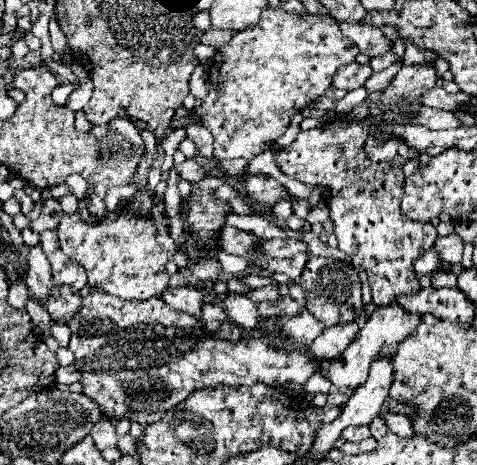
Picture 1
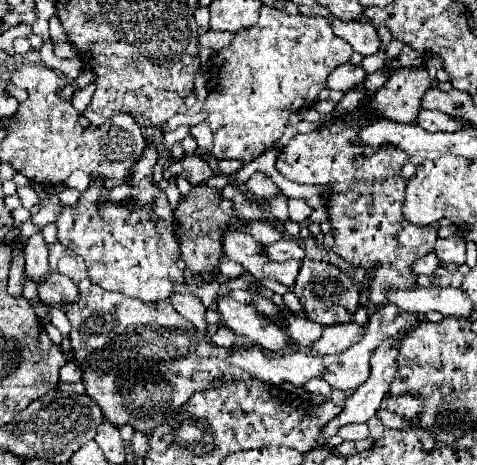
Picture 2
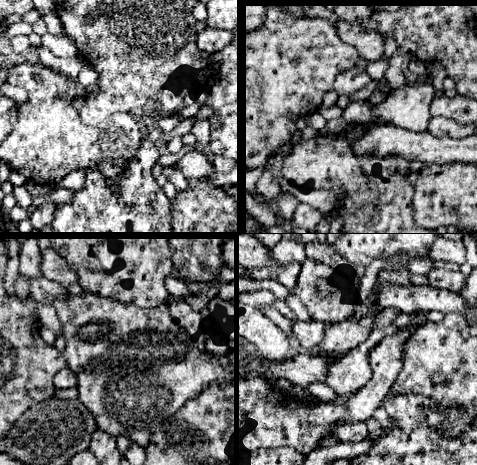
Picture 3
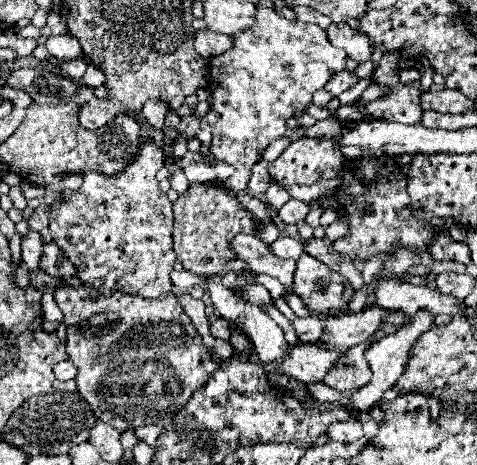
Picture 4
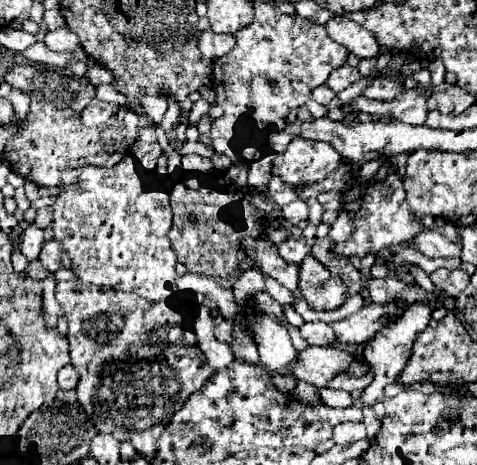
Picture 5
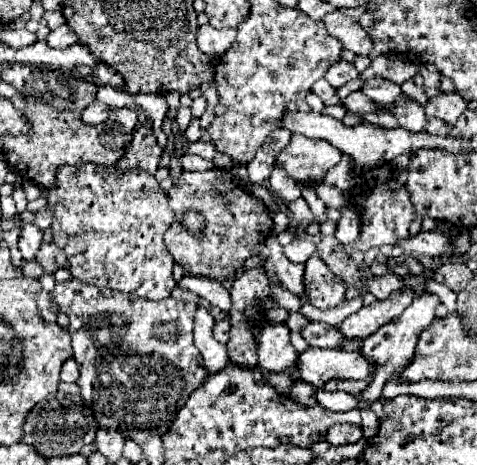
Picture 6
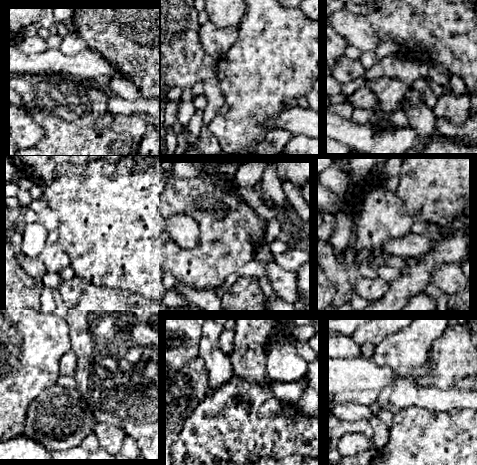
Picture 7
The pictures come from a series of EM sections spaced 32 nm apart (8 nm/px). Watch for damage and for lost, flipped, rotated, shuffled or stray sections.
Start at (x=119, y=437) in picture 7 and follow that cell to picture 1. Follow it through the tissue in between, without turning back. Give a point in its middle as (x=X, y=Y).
(x=104, y=435)

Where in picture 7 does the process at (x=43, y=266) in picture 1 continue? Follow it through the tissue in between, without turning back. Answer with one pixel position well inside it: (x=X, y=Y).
(x=34, y=237)

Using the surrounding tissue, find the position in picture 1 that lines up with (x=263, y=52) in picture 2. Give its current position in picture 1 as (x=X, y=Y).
(x=265, y=48)

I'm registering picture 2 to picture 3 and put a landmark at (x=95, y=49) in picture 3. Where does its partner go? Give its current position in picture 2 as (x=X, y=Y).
(x=97, y=50)

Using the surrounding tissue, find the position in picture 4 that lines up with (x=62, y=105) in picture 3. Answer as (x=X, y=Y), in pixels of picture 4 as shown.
(x=64, y=108)

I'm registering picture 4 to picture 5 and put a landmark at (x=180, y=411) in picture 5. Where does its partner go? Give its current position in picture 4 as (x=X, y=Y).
(x=185, y=409)

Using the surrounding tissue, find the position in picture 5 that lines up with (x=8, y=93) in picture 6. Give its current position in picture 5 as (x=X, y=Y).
(x=9, y=94)

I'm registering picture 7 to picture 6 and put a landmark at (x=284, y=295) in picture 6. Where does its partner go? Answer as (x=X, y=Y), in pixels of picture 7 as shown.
(x=275, y=303)

